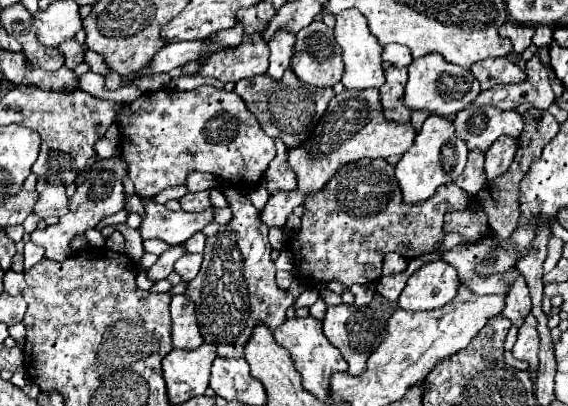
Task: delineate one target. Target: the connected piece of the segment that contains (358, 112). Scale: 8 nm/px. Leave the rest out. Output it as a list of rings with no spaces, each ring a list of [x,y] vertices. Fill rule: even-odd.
[[[345,89],[343,93],[331,99],[327,115],[323,115],[323,119],[317,123],[307,143],[303,143],[303,147],[297,147],[295,151],[289,151],[287,161],[297,173],[299,191],[295,191],[295,195],[283,195],[283,191],[279,191],[279,195],[273,195],[261,211],[261,221],[267,227],[283,229],[293,207],[301,205],[307,195],[319,191],[339,167],[351,161],[359,161],[363,157],[387,159],[389,155],[403,155],[413,145],[413,139],[415,129],[411,127],[411,123],[397,123],[385,119],[377,89]]]

